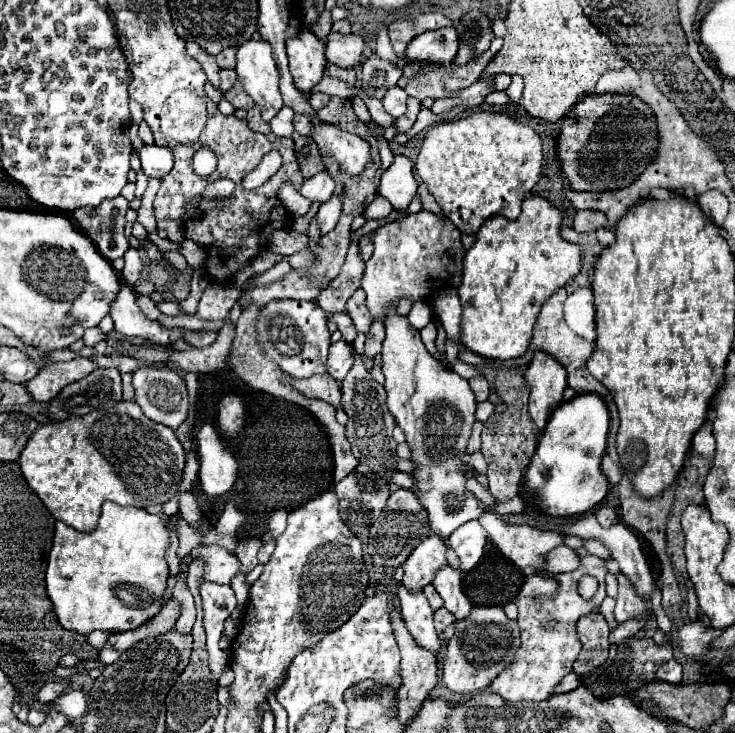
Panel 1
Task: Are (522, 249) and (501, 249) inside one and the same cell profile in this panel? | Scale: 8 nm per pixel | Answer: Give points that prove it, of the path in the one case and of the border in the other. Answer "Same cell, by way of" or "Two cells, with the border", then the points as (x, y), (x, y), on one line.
Same cell, by way of (512, 251)

